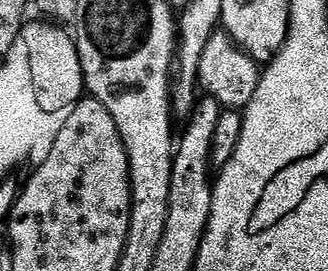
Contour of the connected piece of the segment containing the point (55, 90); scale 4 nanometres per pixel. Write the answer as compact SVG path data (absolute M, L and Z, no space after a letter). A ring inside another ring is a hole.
M35 22L22 29L21 42L27 52L27 75L37 102L47 113L63 114L84 97L87 80L76 43L59 28Z

